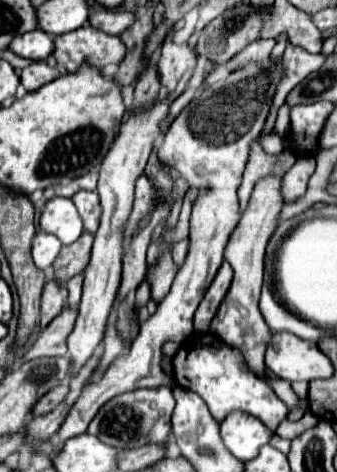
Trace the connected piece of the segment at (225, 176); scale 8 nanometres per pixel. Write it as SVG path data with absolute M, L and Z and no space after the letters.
M266 58L262 62L250 62L234 72L228 78L210 84L200 96L196 96L180 116L170 124L166 132L164 144L158 150L158 158L170 166L174 166L180 176L186 180L188 188L196 188L198 196L192 202L190 216L190 248L186 262L178 268L178 274L172 282L168 296L158 304L156 314L152 314L142 326L138 336L132 340L130 352L122 358L116 358L108 370L102 374L98 382L88 384L64 424L58 430L58 446L62 446L68 438L84 434L90 420L96 416L102 404L110 398L138 390L138 388L156 388L162 384L170 386L170 378L161 368L162 346L166 342L179 345L190 338L194 331L193 317L200 300L204 298L210 282L214 280L222 260L226 242L240 220L240 204L238 204L238 188L242 182L244 166L250 156L252 142L264 130L266 118L270 114L272 98L276 88L284 76L282 58L272 60Z

